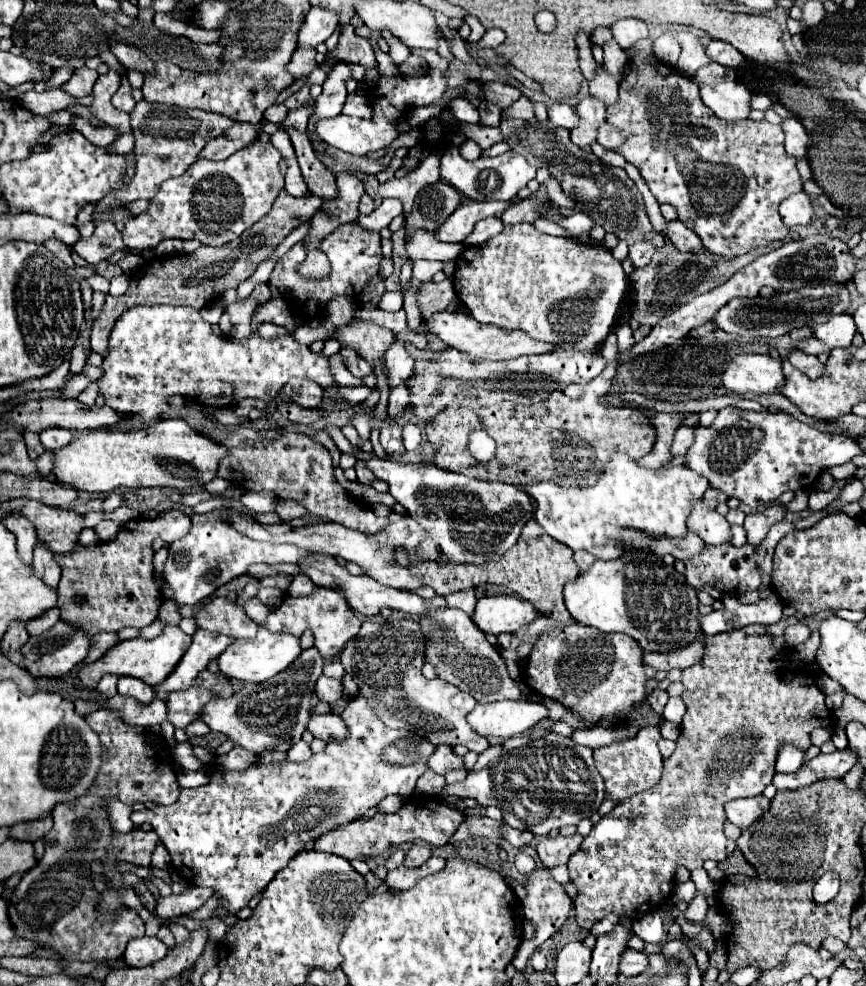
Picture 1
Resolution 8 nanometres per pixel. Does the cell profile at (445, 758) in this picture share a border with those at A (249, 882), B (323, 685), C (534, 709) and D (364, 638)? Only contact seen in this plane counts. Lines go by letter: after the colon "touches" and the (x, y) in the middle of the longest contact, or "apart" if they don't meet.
A: touches (429, 756)
B: apart
C: apart
D: touches (445, 743)

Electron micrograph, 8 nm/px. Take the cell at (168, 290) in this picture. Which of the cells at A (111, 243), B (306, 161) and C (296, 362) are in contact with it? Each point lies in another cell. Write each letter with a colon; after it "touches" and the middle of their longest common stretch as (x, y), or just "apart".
A: apart
B: touches (316, 195)
C: touches (145, 305)

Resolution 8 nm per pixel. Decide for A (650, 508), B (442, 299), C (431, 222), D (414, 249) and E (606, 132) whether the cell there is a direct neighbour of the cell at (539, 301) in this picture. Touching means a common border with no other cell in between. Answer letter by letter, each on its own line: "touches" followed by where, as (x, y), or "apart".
A: apart
B: touches (454, 289)
C: apart
D: touches (461, 253)
E: apart

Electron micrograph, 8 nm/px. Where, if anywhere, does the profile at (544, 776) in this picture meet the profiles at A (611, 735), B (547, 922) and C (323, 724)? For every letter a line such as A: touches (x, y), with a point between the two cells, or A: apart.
A: touches (580, 743)
B: apart
C: apart

